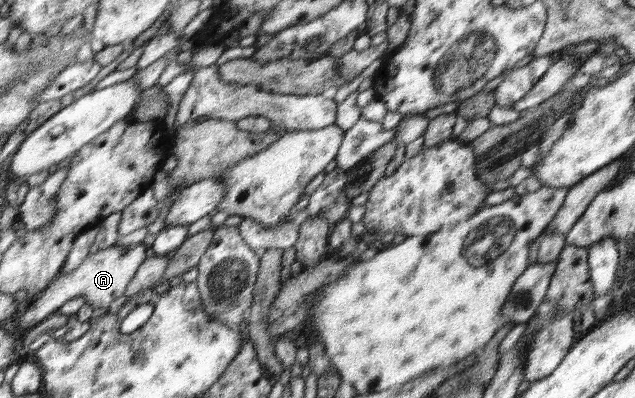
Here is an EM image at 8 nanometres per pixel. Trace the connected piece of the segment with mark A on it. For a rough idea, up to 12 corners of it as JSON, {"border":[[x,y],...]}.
{"border":[[144,243],[90,253],[35,298],[33,329],[72,297],[94,309],[119,301],[147,259]]}

